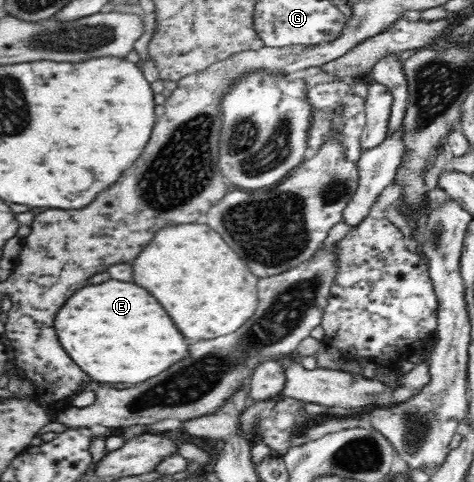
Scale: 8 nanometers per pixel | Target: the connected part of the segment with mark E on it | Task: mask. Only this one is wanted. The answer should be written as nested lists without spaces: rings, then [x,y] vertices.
[[[107,281],[79,289],[59,309],[55,327],[63,349],[93,381],[143,383],[173,363],[185,359],[187,339],[177,331],[171,317],[153,295],[135,283]]]

